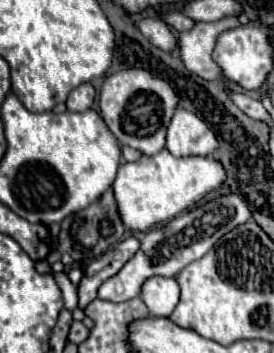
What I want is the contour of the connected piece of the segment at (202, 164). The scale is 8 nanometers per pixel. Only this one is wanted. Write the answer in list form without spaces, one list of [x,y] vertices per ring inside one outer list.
[[[161,149],[157,155],[143,155],[135,163],[121,165],[113,189],[125,227],[133,231],[147,231],[153,225],[177,217],[181,211],[189,209],[205,195],[219,189],[225,183],[225,179],[227,173],[223,163],[213,159],[211,155],[173,157],[167,149]]]

